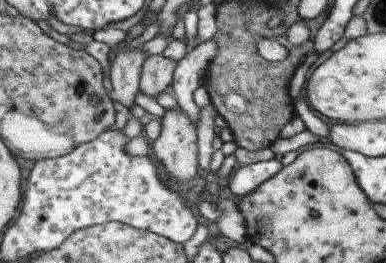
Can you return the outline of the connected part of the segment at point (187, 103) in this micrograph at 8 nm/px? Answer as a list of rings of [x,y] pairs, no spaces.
[[[213,39],[204,44],[192,46],[192,50],[179,61],[173,76],[171,93],[196,125],[200,122],[200,112],[202,112],[194,100],[194,92],[201,85],[198,73],[200,70],[206,71],[208,66],[217,60],[220,52],[221,44],[214,42]]]

